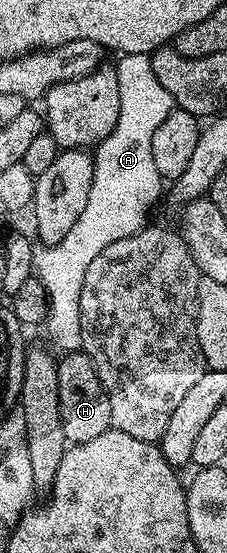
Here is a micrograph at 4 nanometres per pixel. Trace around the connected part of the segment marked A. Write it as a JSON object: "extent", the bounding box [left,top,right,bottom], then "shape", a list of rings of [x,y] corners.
{"extent":[34,52,175,354],"shape":[[[125,52],[118,60],[114,69],[121,90],[121,114],[117,114],[113,134],[105,137],[94,149],[95,169],[93,186],[89,186],[89,202],[85,202],[81,218],[73,222],[73,230],[69,230],[61,242],[40,247],[34,253],[34,275],[47,295],[45,329],[54,346],[65,354],[80,351],[83,347],[79,321],[81,286],[85,286],[85,270],[89,270],[89,262],[93,262],[105,246],[113,246],[113,242],[129,238],[148,227],[147,215],[159,195],[165,192],[163,175],[153,163],[153,134],[157,126],[175,111],[175,99],[153,75],[150,55]]]}

